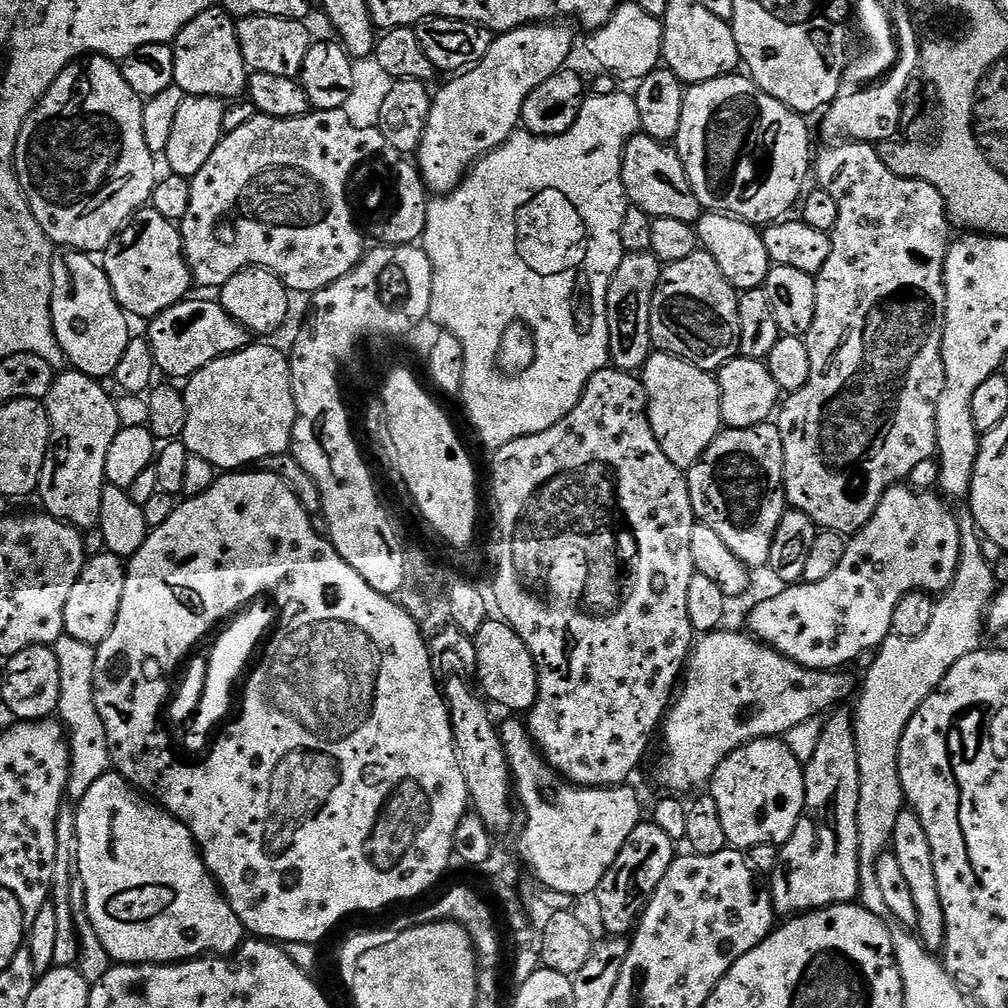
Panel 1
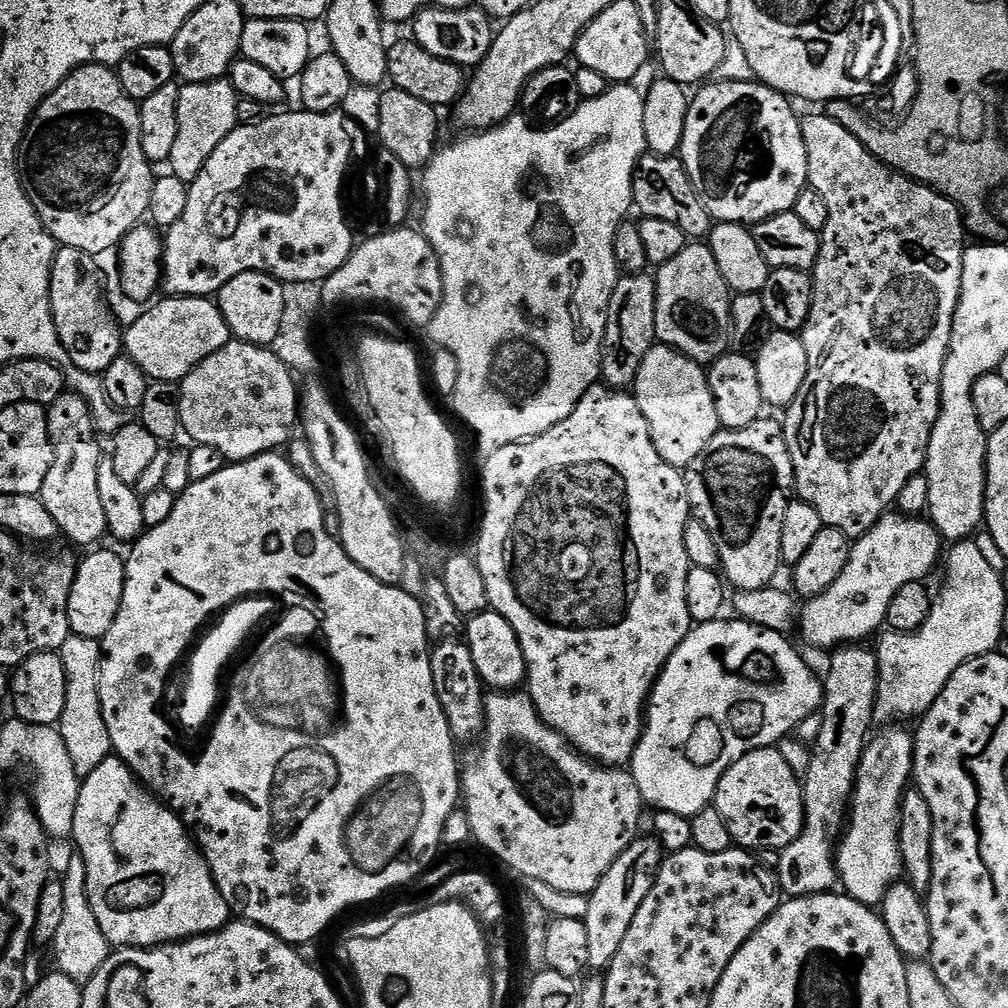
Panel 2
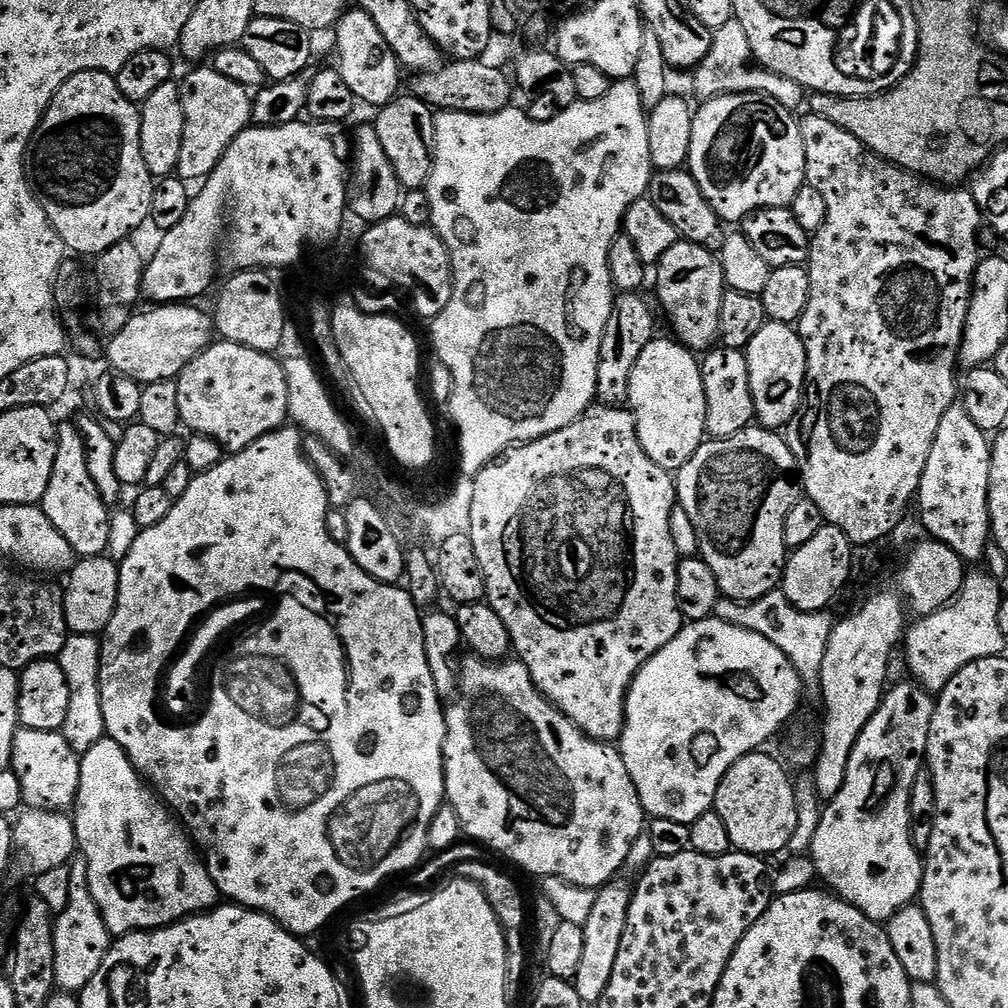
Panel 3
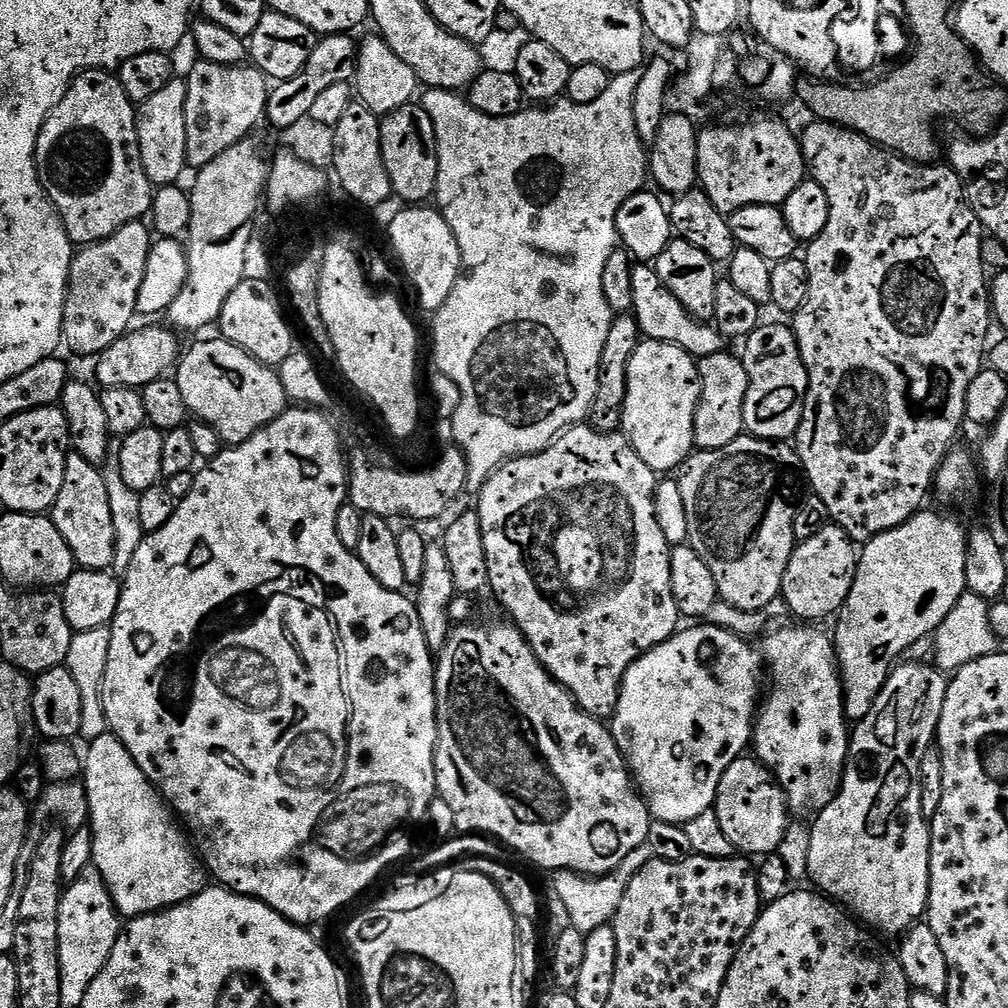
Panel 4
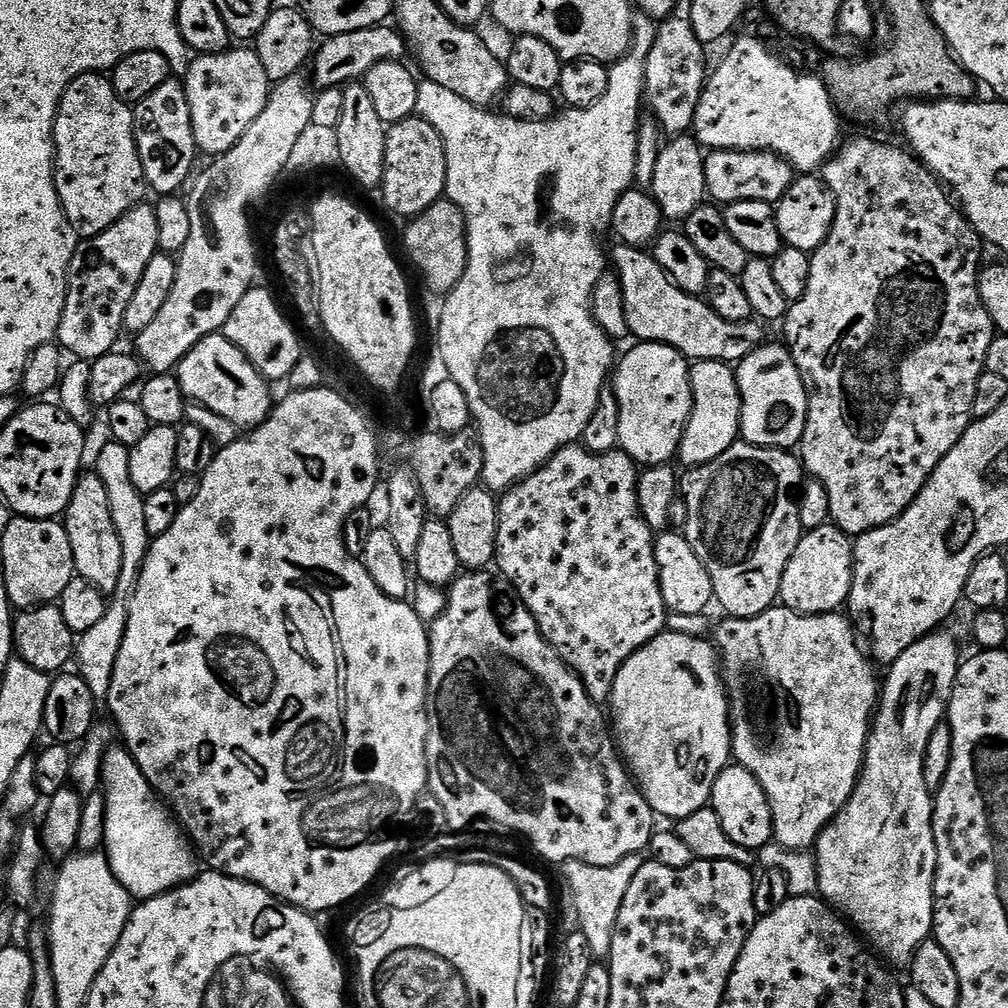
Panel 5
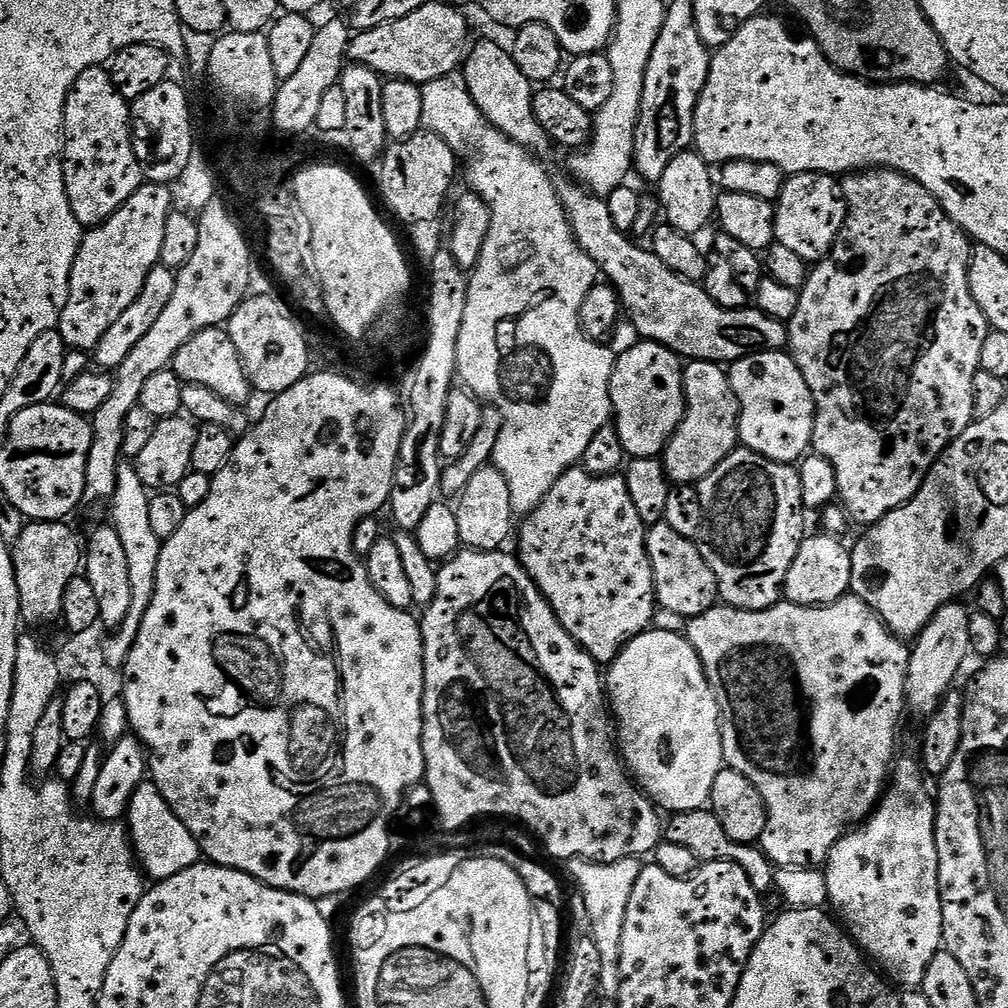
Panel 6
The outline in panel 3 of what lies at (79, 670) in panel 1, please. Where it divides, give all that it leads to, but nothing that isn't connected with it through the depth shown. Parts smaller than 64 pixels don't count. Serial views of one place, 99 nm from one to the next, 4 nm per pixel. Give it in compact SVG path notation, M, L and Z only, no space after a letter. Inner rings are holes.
M69 635L58 657L62 670L70 682L70 710L66 712L63 726L64 737L78 753L85 753L92 746L105 739L102 718L102 694L100 693L100 657L102 644L95 636Z

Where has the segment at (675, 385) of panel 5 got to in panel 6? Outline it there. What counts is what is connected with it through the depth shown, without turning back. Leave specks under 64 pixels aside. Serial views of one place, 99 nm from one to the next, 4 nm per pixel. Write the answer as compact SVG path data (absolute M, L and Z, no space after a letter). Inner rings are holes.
M645 339L636 343L617 355L610 378L614 427L629 457L659 457L684 417L684 369L681 357L666 346Z

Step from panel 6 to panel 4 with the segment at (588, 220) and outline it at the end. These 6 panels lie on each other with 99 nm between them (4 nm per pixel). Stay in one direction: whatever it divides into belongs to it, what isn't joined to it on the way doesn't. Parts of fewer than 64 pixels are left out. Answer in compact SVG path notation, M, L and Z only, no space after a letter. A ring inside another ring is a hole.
M634 267L634 306L632 312L641 333L649 340L670 342L697 358L725 351L724 335L711 323L694 319L686 310L686 306L682 306L682 302L678 302L678 298L674 298L674 294L670 294L670 290L662 282L655 267Z

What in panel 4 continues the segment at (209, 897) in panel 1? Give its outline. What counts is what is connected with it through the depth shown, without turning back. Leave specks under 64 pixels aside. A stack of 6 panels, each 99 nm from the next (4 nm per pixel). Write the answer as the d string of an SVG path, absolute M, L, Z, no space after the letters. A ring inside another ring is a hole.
M111 731L107 732L106 734L102 734L102 738L91 741L87 747L88 756L86 752L86 755L82 760L82 783L89 800L88 819L92 829L92 864L102 874L102 878L106 882L108 893L114 902L117 912L119 912L121 917L124 918L149 916L151 912L164 912L168 908L173 908L179 904L185 904L187 900L195 900L197 894L204 891L206 885L209 883L210 876L206 871L199 855L197 855L197 853L194 851L189 837L185 835L185 833L182 831L181 825L174 819L174 813L171 807L169 807L169 805L166 803L164 797L161 796L160 793L156 791L156 787L154 787L154 785L148 781L146 774L142 774L142 770L138 766L138 762L134 762L134 758L130 754L130 750L126 750L124 743L117 738L117 736L113 736Z

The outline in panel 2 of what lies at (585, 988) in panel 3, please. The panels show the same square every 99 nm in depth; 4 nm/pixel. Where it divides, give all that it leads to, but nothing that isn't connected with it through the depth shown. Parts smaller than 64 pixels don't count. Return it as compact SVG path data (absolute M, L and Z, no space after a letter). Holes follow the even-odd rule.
M654 836L637 837L611 864L610 870L603 875L598 886L587 897L587 914L583 922L589 935L588 965L593 971L603 971L611 964L614 954L622 944L622 939L626 938L626 933L630 930L634 915L656 881L663 857L663 848Z

